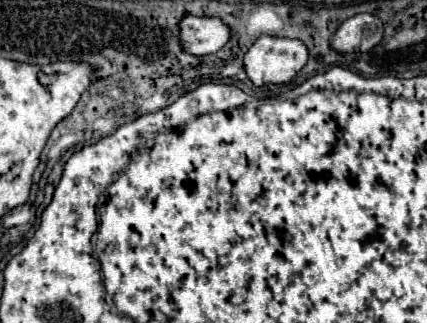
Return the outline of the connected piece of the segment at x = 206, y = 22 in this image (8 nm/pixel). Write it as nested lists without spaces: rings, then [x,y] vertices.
[[[184,16],[180,20],[180,46],[194,56],[218,52],[230,38],[230,28],[220,18]]]

